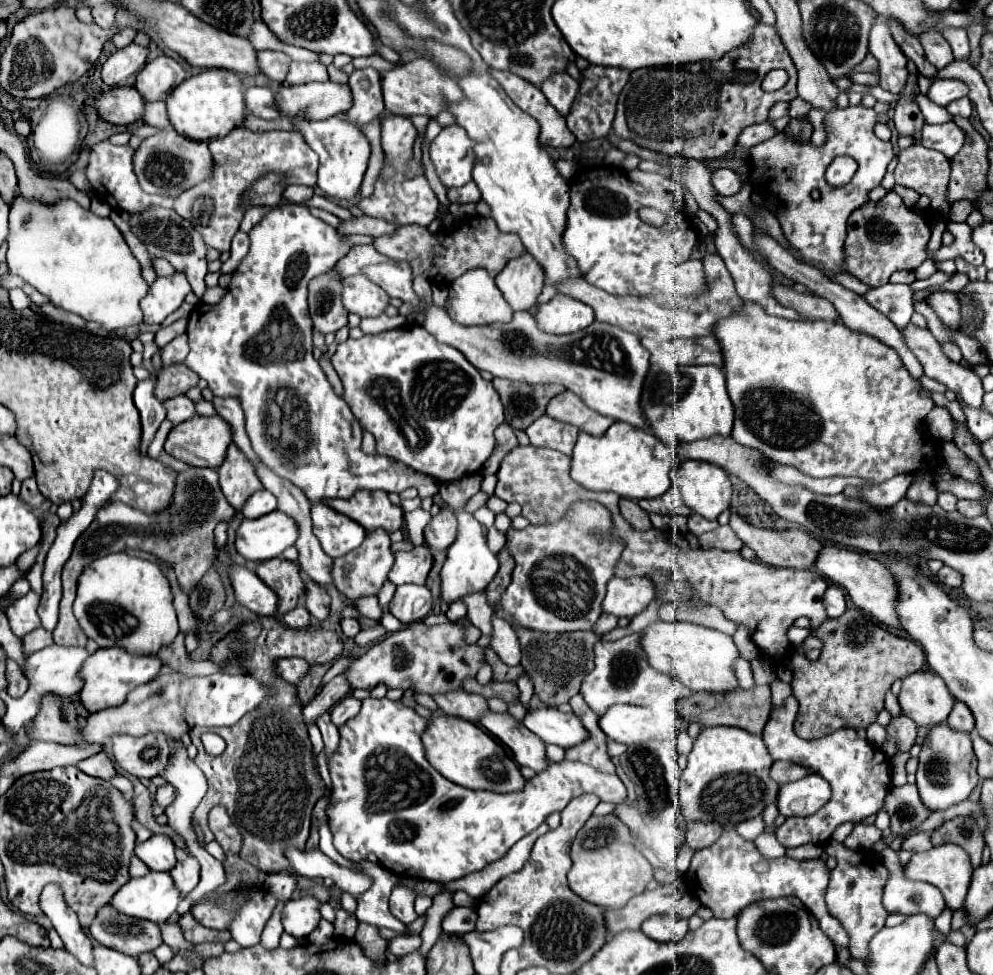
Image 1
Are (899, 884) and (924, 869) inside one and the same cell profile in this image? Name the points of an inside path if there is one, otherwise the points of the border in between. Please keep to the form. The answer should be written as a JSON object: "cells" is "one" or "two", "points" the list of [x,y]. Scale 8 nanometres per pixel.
{"cells":"two","points":[[905,865],[905,875],[910,880],[927,882],[928,884],[935,886],[943,894],[947,906]]}

